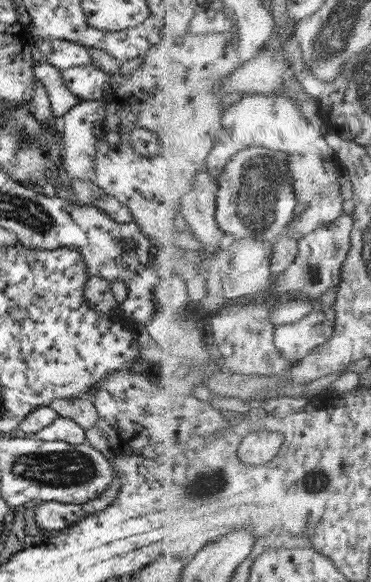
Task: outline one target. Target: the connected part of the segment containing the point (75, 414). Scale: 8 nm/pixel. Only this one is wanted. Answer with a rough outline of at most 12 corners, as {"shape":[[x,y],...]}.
{"shape":[[52,399],[47,406],[84,431],[98,418],[92,399]]}

